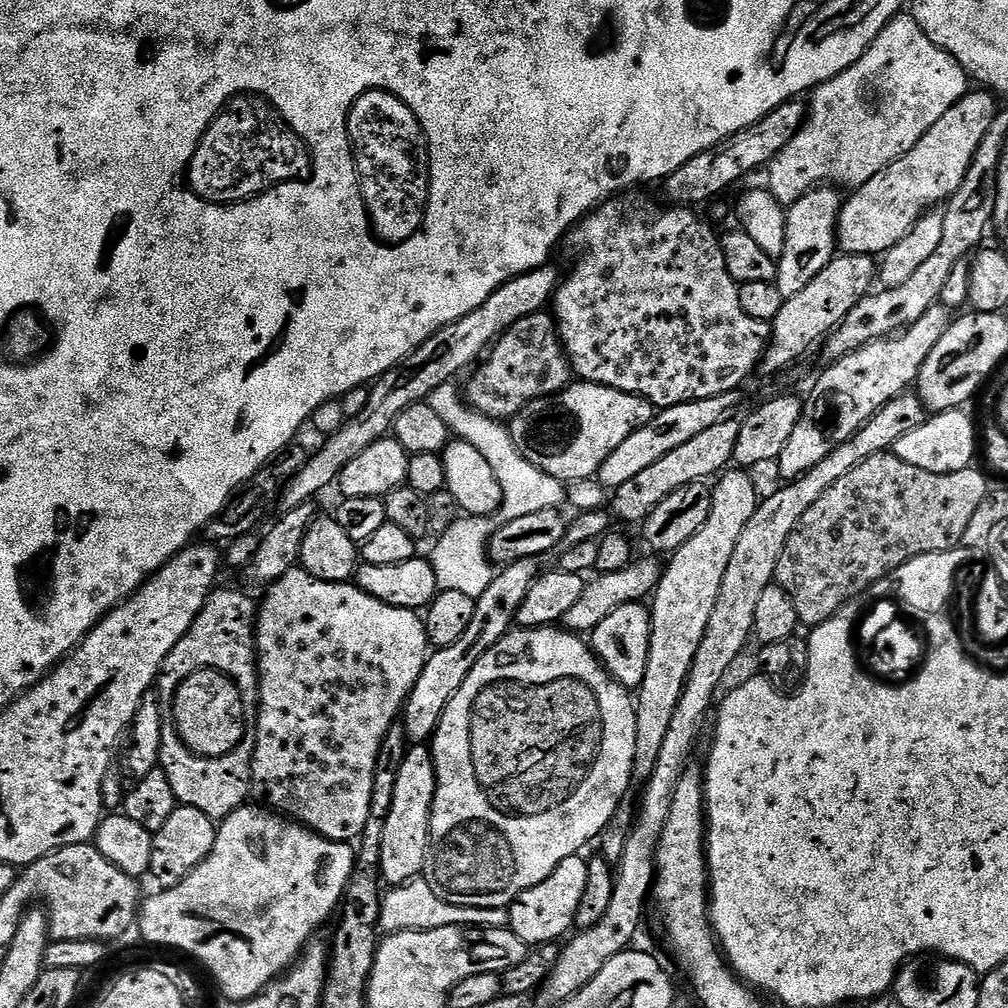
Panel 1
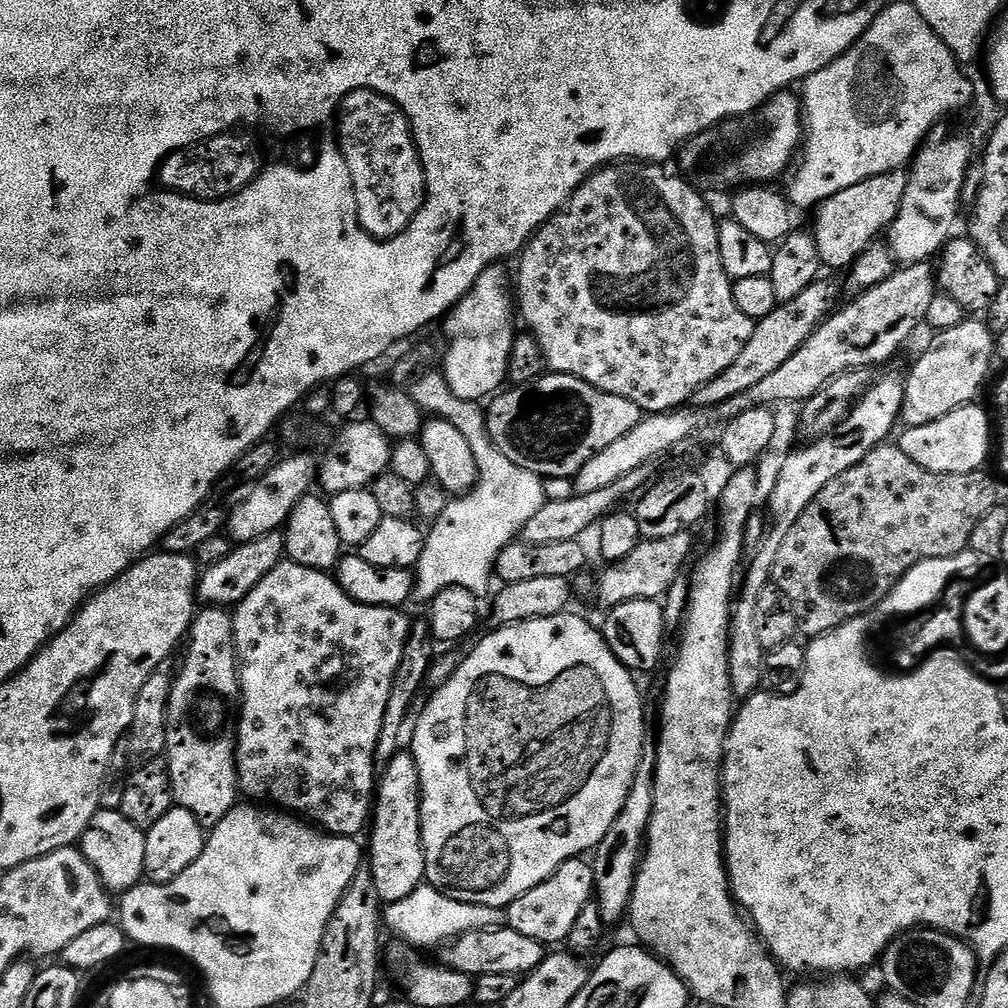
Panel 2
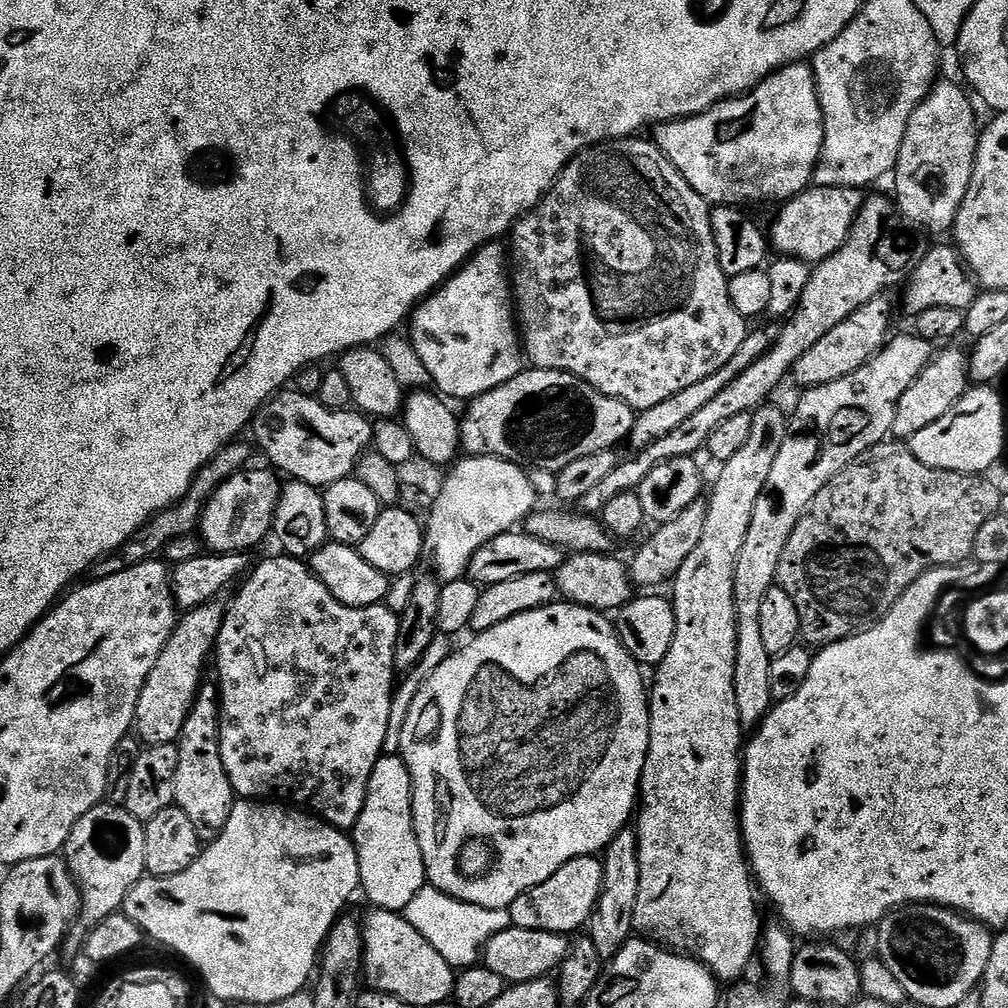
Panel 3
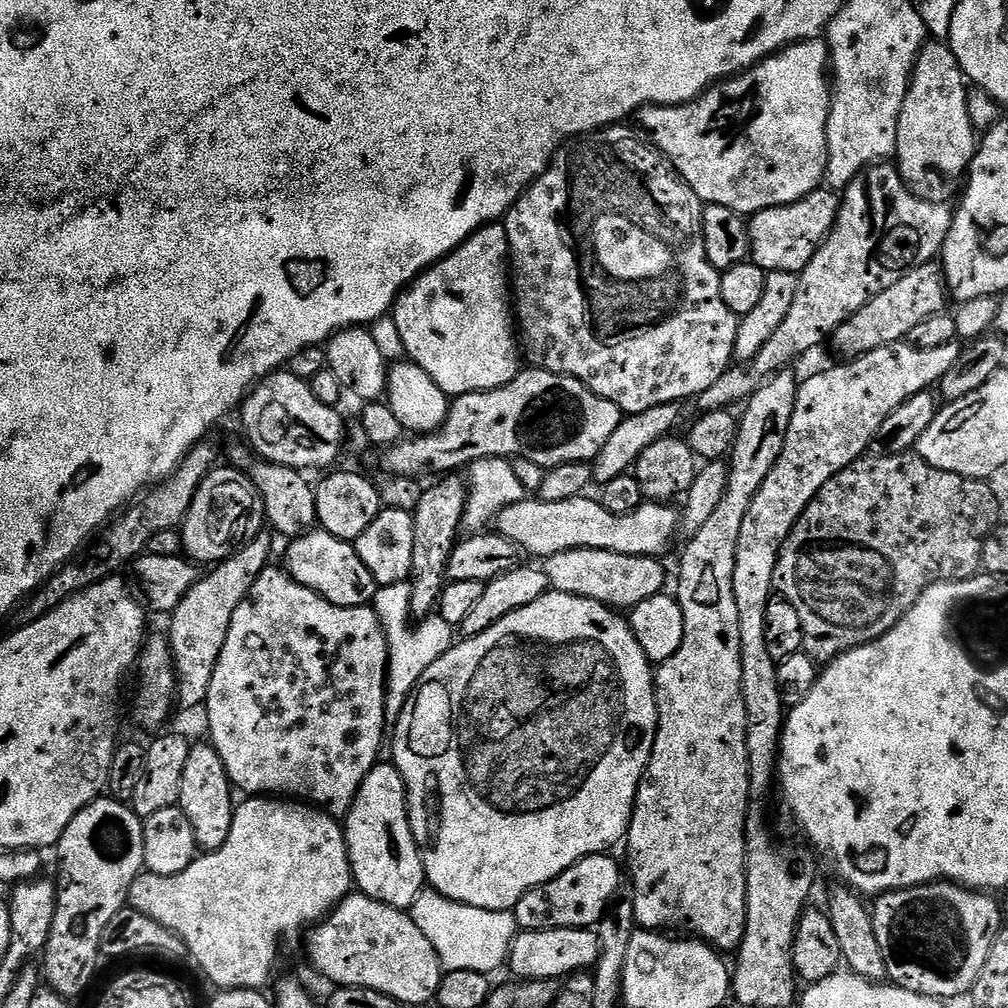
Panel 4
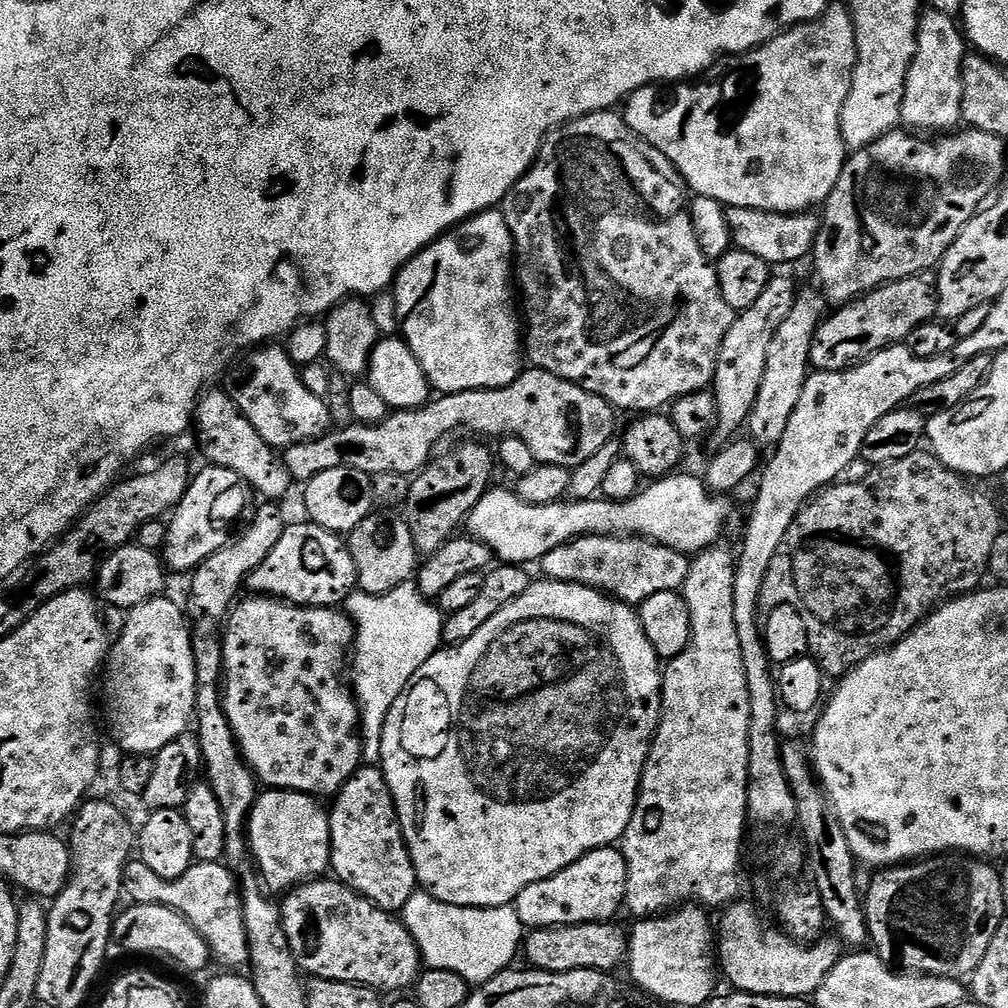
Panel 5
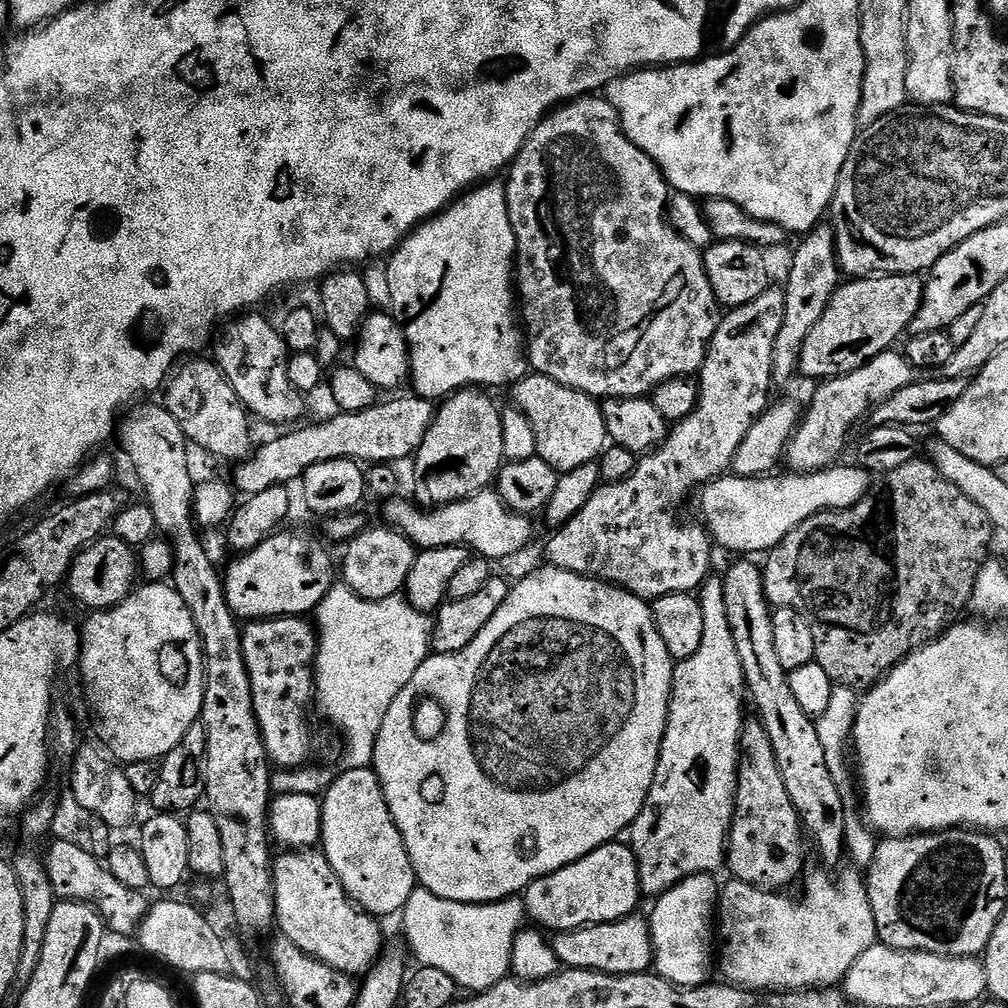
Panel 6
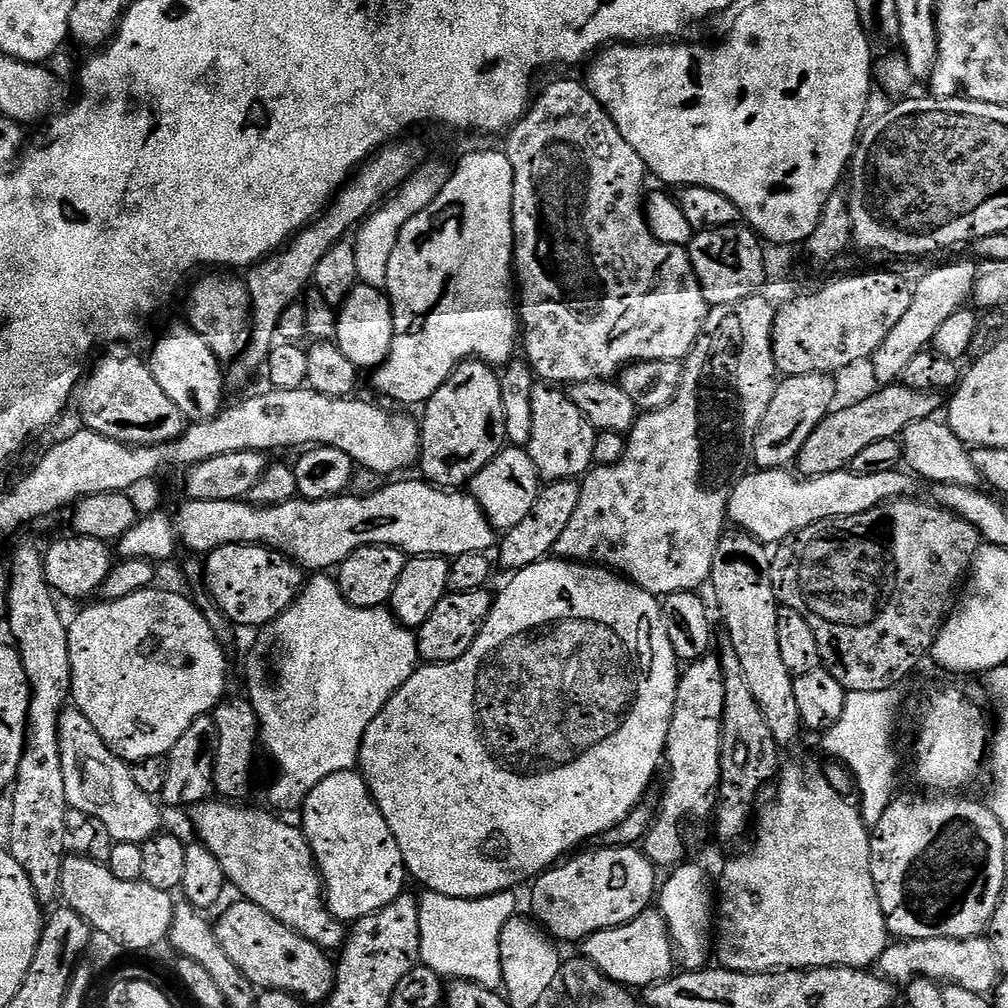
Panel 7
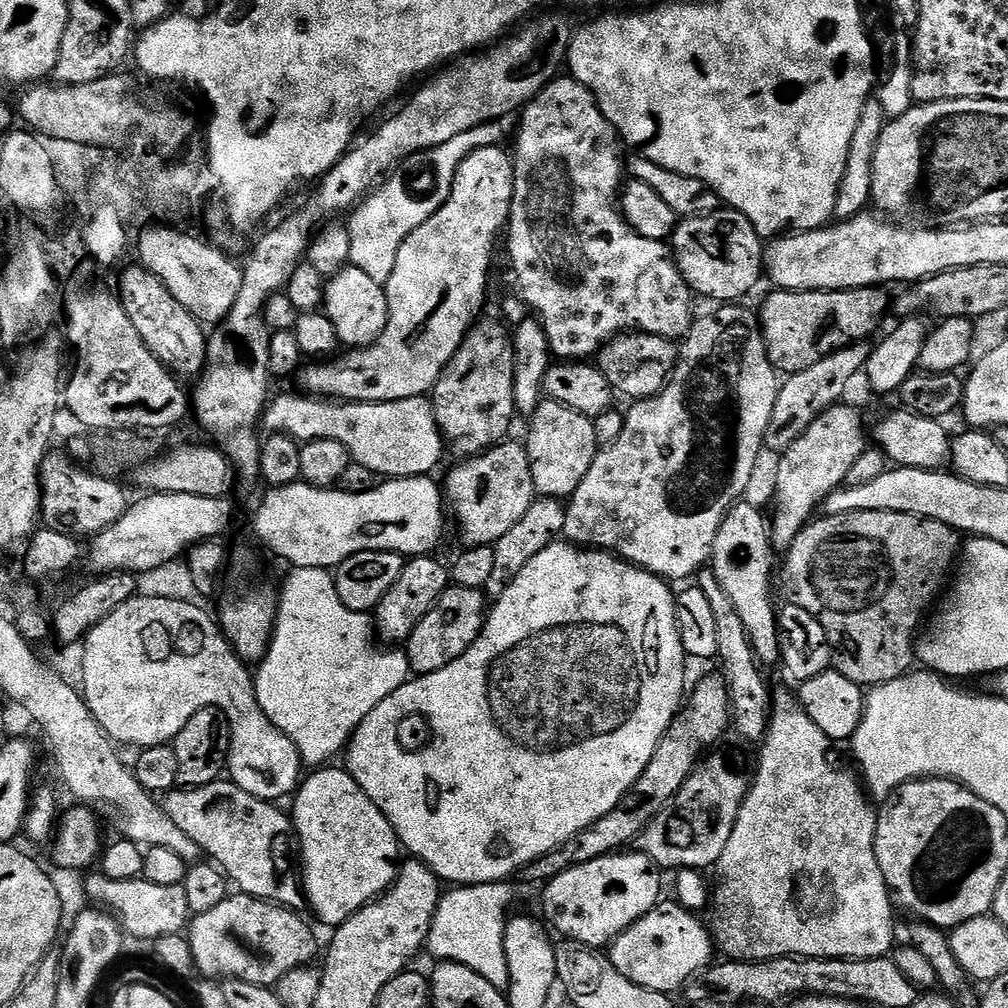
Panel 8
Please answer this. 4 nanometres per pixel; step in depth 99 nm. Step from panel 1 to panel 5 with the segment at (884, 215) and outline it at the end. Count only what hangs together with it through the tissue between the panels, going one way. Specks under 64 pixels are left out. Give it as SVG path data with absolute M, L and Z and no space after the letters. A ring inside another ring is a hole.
M728 208L728 229L732 232L732 242L737 249L762 258L770 266L792 264L811 253L820 232L821 217L815 211L807 212L767 212L753 208Z

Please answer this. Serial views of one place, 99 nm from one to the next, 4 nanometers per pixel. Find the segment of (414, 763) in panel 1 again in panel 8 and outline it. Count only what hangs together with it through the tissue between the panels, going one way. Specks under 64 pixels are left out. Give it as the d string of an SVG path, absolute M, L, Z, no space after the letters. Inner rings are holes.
M324 766L313 776L305 775L294 793L296 805L290 815L298 841L298 875L302 881L307 907L324 924L338 926L346 922L358 910L373 903L396 881L398 865L402 860L402 845L390 822L370 802L370 798L354 782L352 775L343 767Z

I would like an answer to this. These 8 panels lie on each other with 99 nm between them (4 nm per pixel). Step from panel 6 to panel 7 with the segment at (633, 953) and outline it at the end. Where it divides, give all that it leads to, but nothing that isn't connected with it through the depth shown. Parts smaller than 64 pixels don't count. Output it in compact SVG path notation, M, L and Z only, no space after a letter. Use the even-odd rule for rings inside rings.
M659 910L643 912L638 914L638 918L622 926L614 926L587 936L582 942L582 954L587 960L594 962L594 966L598 966L602 974L606 974L616 984L623 984L632 990L643 990L667 980L678 964L672 935Z

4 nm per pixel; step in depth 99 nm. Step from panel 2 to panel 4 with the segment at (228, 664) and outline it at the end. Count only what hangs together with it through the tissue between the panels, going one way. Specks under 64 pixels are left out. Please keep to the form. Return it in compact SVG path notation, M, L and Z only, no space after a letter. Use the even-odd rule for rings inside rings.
M211 743L192 744L190 756L186 758L186 770L182 770L179 808L184 811L194 829L197 849L207 854L216 852L230 838L230 826L234 811L234 785L226 774L226 766Z

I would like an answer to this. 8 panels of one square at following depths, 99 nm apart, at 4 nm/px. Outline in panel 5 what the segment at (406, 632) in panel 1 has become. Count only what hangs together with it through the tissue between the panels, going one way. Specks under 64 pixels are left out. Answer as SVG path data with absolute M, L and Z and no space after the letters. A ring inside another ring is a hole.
M253 595L252 600L241 599L229 611L223 625L222 643L224 646L224 675L222 677L222 695L224 713L236 736L236 744L244 755L244 761L252 769L253 776L265 789L286 792L307 792L317 798L335 797L344 783L355 774L364 760L364 741L360 735L360 709L356 697L346 679L350 668L350 653L354 648L356 629L343 611L336 608L301 608L299 604L289 604L283 600L273 600L267 596Z

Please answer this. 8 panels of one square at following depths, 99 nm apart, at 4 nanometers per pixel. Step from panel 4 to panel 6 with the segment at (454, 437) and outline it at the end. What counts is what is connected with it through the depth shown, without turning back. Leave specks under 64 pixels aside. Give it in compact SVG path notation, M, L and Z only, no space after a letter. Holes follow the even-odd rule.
M529 374L518 381L511 389L515 403L526 418L530 418L530 426L534 426L534 438L536 439L536 454L557 473L563 474L570 470L578 470L578 466L586 466L593 463L603 453L609 443L606 422L602 418L600 404L593 397L579 392L573 388L562 386L545 376ZM409 394L397 400L378 402L370 410L340 412L321 424L309 428L296 426L277 440L268 440L257 447L247 460L237 463L234 488L245 497L262 494L274 486L292 486L310 470L322 462L355 460L365 465L399 465L399 460L415 457L426 438L426 430L436 417L437 405L423 396Z

